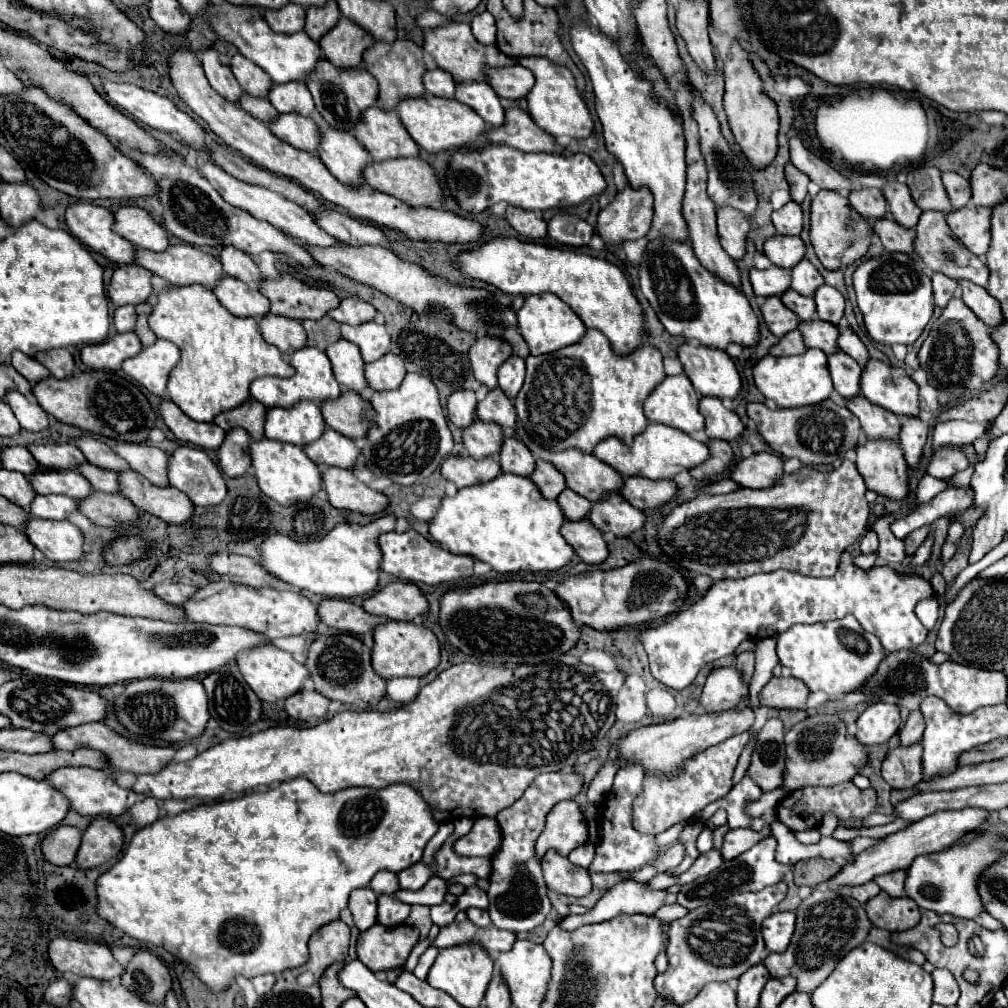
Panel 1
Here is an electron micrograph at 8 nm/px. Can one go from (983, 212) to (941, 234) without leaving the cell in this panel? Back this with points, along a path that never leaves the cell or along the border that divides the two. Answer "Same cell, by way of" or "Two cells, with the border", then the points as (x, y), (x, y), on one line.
Two cells, with the border (946, 214), (947, 223), (951, 231), (953, 231), (953, 235), (975, 255), (983, 257)

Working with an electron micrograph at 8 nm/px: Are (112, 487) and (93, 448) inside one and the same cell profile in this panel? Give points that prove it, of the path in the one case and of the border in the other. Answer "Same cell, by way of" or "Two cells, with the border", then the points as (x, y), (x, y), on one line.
Two cells, with the border (88, 462), (91, 463), (91, 465), (94, 465), (95, 467), (100, 467), (101, 469), (106, 469), (107, 471), (112, 471), (118, 474)

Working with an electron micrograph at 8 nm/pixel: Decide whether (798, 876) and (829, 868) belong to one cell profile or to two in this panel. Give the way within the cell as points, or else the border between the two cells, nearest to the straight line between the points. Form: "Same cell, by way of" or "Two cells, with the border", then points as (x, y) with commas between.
Same cell, by way of (811, 869)

